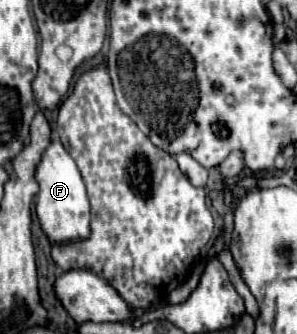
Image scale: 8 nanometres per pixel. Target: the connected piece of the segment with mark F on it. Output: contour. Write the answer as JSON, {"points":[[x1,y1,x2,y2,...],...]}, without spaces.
{"points":[[59,140,45,150,41,164,37,166,37,182,39,192,35,196,35,212,41,224,41,230,49,238,51,244,69,244,75,240,89,238,89,200,85,192,85,184,77,170,75,160,65,152]]}

